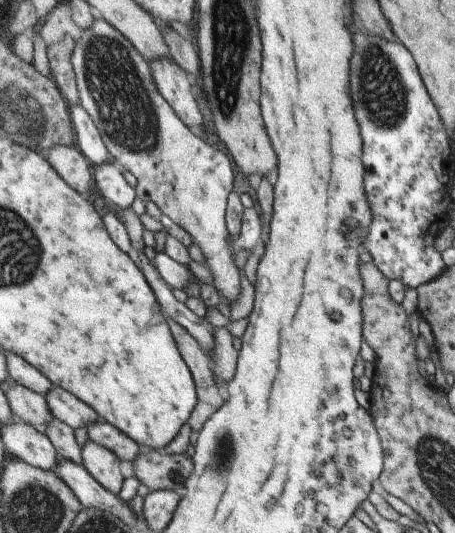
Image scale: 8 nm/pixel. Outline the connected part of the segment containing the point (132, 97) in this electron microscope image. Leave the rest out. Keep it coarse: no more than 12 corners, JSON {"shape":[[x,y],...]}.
{"shape":[[108,21],[73,41],[78,101],[110,159],[240,293],[222,151],[158,93]]}

